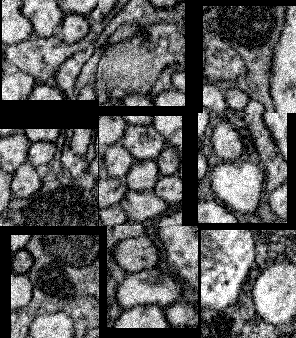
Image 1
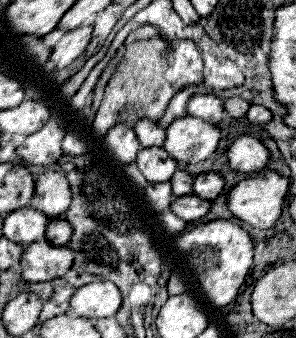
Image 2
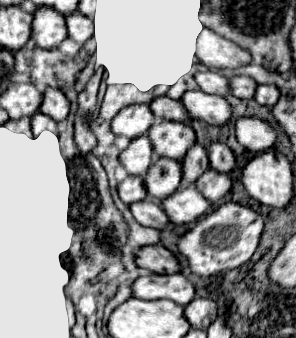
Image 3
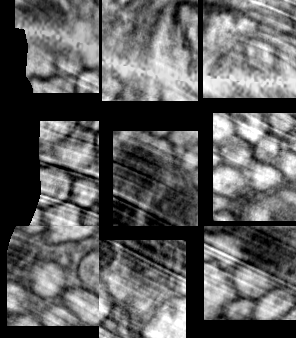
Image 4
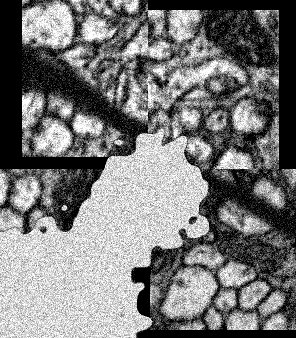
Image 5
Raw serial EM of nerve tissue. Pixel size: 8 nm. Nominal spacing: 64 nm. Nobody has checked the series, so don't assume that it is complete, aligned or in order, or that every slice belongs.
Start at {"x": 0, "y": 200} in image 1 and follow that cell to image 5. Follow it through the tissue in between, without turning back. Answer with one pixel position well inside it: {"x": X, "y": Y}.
{"x": 50, "y": 138}

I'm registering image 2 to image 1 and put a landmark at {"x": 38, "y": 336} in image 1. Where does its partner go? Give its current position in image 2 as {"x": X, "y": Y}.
{"x": 75, "y": 307}

